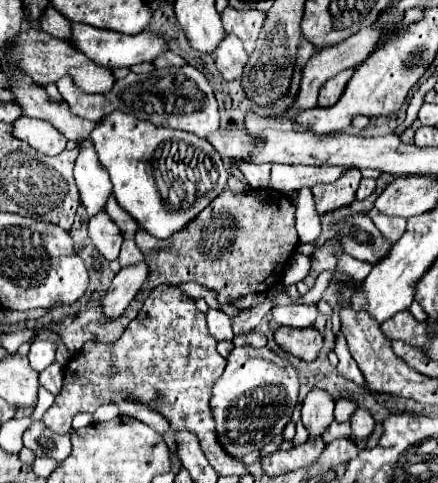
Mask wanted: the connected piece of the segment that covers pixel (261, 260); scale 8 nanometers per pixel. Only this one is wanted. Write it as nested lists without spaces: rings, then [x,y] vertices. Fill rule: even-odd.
[[[226,189],[172,239],[158,241],[146,231],[136,233],[136,245],[142,251],[150,273],[120,319],[104,319],[104,315],[100,315],[100,307],[84,307],[76,315],[64,317],[62,321],[50,323],[42,329],[54,331],[72,353],[80,353],[88,341],[114,343],[120,339],[126,325],[140,311],[148,293],[158,285],[182,285],[194,281],[204,289],[216,291],[220,305],[238,301],[248,293],[266,293],[266,289],[272,289],[282,281],[286,263],[296,251],[296,241],[294,205],[286,193],[274,189],[234,193]]]

